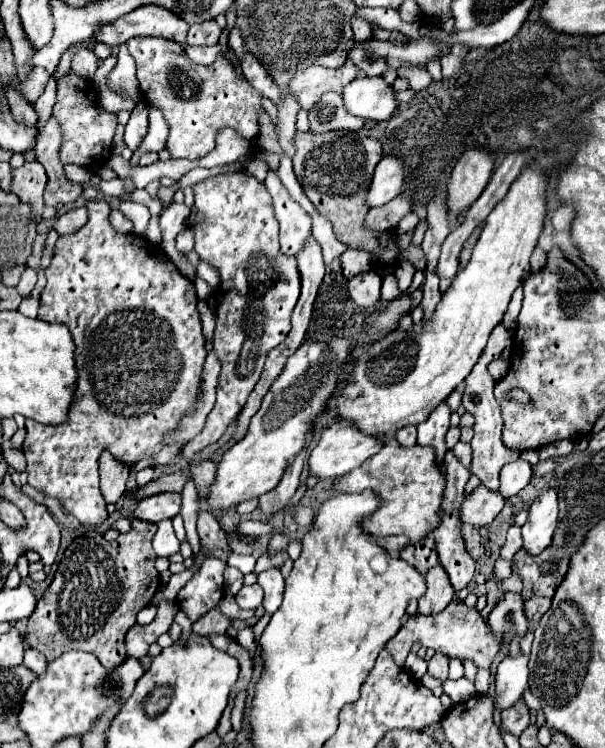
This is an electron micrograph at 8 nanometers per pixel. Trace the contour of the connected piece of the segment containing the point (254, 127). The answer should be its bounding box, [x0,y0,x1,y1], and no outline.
[127,36,263,160]

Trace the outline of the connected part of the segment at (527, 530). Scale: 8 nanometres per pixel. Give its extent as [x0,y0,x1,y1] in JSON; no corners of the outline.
[521,488,559,554]

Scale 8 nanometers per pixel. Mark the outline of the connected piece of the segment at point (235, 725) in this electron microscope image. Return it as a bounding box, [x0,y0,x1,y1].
[231,690,246,732]

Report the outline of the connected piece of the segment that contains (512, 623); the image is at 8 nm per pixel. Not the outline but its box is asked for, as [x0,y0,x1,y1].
[487,592,529,642]

